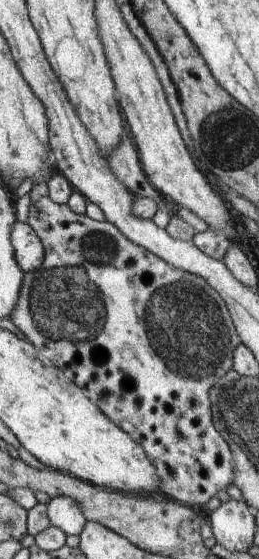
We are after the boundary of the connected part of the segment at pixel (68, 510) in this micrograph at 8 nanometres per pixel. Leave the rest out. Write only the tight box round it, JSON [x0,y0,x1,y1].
[47,496,88,536]

